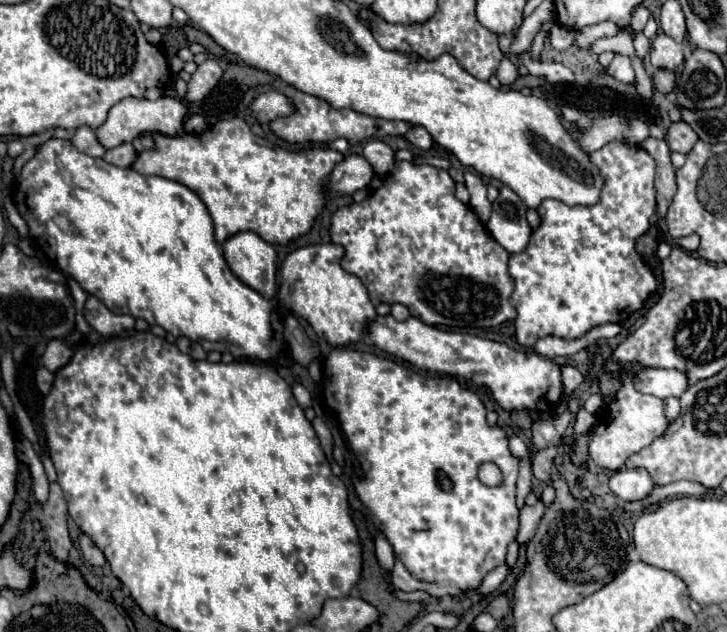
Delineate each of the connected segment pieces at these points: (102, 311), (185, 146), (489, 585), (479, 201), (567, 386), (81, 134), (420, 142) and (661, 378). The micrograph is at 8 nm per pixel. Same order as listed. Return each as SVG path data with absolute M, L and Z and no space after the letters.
M89 296L83 310L87 322L101 334L101 336L115 336L123 330L131 330L135 326L133 316L119 316L113 314L103 302L99 302L95 296Z
M243 118L221 120L201 136L153 134L153 138L157 148L151 152L141 152L133 168L141 174L155 174L181 182L197 192L213 218L215 238L219 238L219 244L243 230L259 234L269 244L289 244L293 238L305 236L313 228L315 218L321 214L321 208L327 202L327 176L331 174L331 168L335 168L335 164L343 160L343 154L331 148L303 148L297 152L281 146L273 148L257 138Z
M501 564L499 568L493 568L487 576L485 576L485 580L481 582L481 586L477 588L481 594L491 594L495 588L499 588L499 584L505 580L505 576L511 572L511 568L507 566L507 564Z
M467 172L465 174L465 186L471 194L471 202L469 202L471 208L477 212L481 222L487 222L489 214L491 214L491 202L487 200L487 188L485 188L481 176L473 174L473 172Z
M563 364L561 366L561 376L563 376L563 394L567 394L567 396L583 382L583 376L571 364Z
M87 126L77 128L75 134L73 134L73 138L71 138L71 142L75 144L75 148L77 148L79 152L85 152L85 154L89 154L89 156L93 156L93 158L103 158L103 154L107 152L107 150L99 144L95 132L93 132L91 128L87 128Z
M413 126L409 132L407 132L407 140L419 148L419 150L429 150L433 146L433 138L431 134L423 128L423 126Z
M645 368L635 378L635 388L643 394L653 394L657 398L681 396L689 388L685 372L667 368Z

